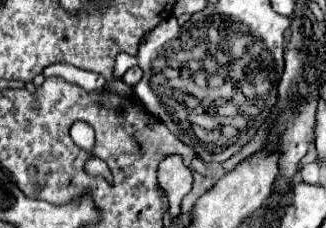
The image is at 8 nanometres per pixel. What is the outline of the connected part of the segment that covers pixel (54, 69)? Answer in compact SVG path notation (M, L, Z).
M51 64L43 70L45 78L53 78L59 76L71 84L77 84L79 88L87 90L87 92L101 92L103 90L103 78L95 72L87 72L87 70L79 70L75 66L69 64Z

